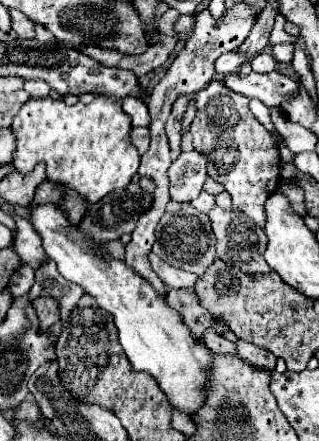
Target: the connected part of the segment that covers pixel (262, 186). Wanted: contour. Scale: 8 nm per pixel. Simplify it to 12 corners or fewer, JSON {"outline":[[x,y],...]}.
{"outline":[[211,81],[193,95],[193,147],[259,227],[279,149],[249,99]]}

